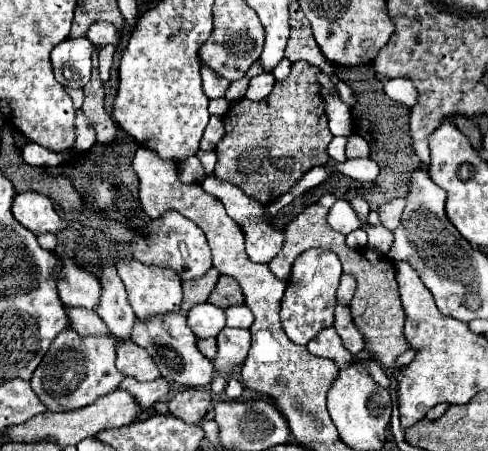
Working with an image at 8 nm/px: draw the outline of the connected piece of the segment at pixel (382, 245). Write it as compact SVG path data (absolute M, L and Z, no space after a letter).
M383 225L370 226L368 246L378 249L380 253L388 253L394 241L394 235Z

